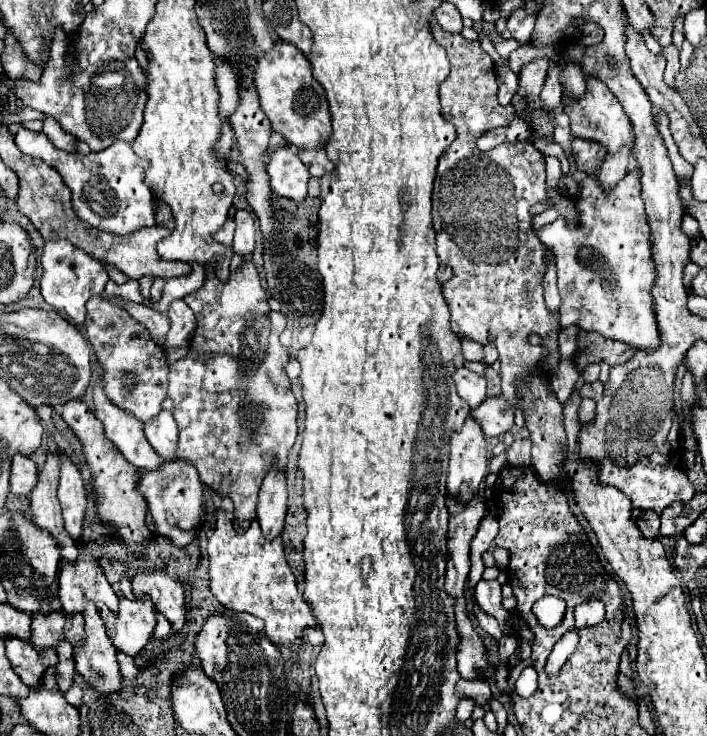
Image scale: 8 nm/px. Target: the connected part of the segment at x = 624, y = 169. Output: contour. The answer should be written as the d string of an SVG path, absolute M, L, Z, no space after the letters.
M621 148L615 154L607 154L597 180L603 190L611 190L627 172L629 172L629 150Z

